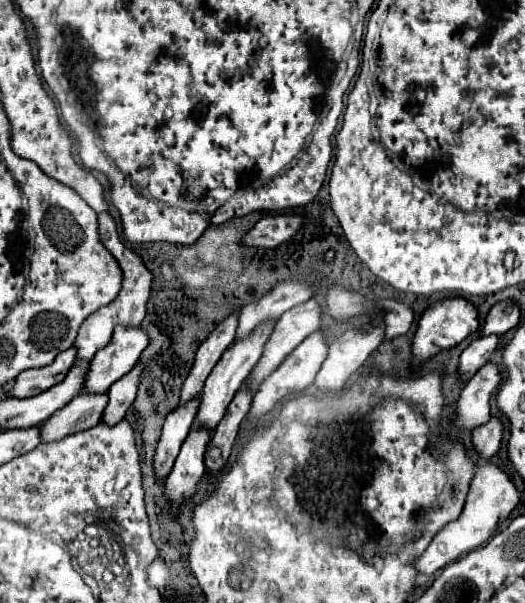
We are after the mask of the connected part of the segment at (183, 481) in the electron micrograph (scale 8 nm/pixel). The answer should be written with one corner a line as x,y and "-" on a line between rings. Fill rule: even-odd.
193,425
187,439
183,441
181,453
165,483
165,497
173,509
179,509
179,505
195,493
197,483
205,473
203,455
207,441
211,441
211,431
201,425

